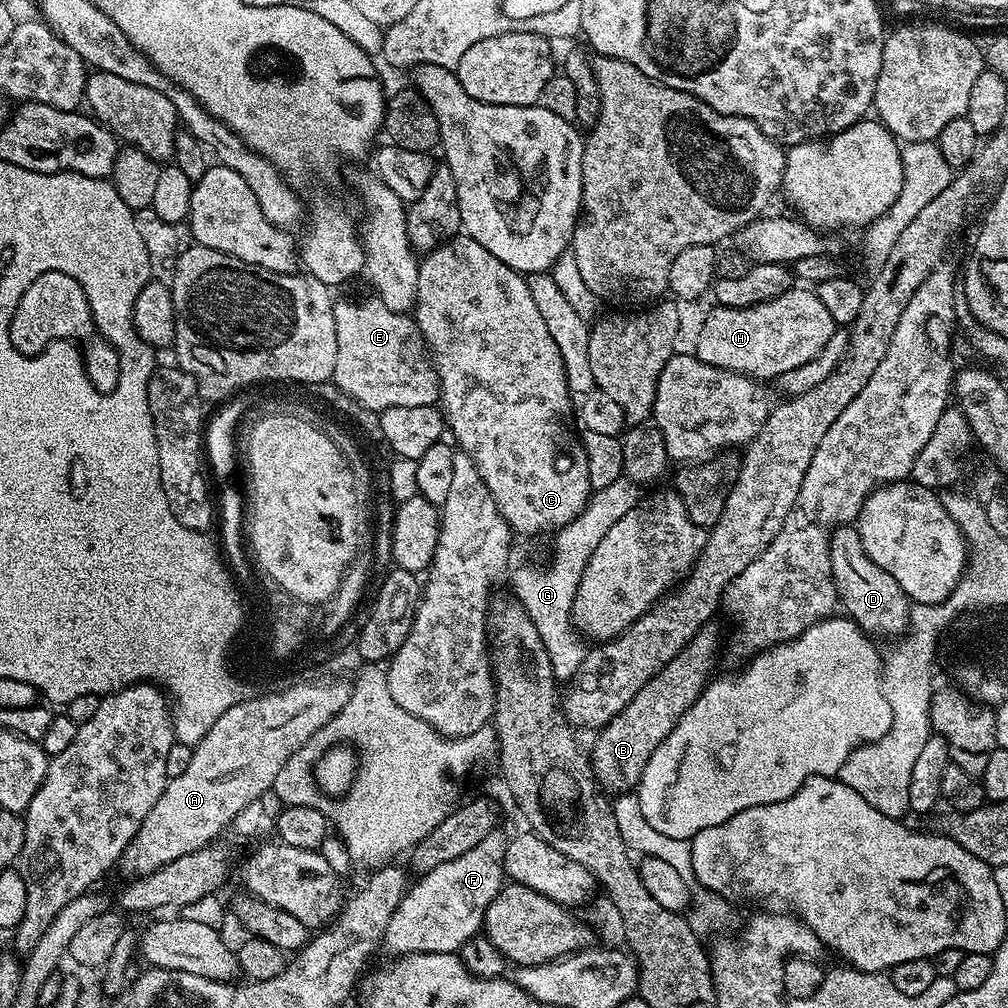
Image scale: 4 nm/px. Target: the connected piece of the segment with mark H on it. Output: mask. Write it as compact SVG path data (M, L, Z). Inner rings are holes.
M794 286L786 294L778 294L778 298L770 298L770 302L758 302L758 306L713 307L702 323L695 355L703 364L727 372L737 372L761 382L775 381L786 374L786 370L810 362L810 358L830 342L830 334L837 331L834 318L830 318L826 306L818 302L815 291L808 286Z

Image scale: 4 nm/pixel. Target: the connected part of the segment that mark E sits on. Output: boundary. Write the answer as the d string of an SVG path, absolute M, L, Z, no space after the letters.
M375 298L361 304L337 299L334 330L338 330L338 358L331 382L363 407L379 414L394 406L433 406L439 401L436 365L411 315L390 310Z

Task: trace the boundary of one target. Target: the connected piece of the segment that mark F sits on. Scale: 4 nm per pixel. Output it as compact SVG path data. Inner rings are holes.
M490 832L472 850L454 858L454 862L434 866L430 874L419 877L409 887L392 911L390 926L386 926L384 931L383 947L388 947L393 957L419 952L459 953L461 946L483 929L484 914L506 883L504 855L508 840L501 832Z

